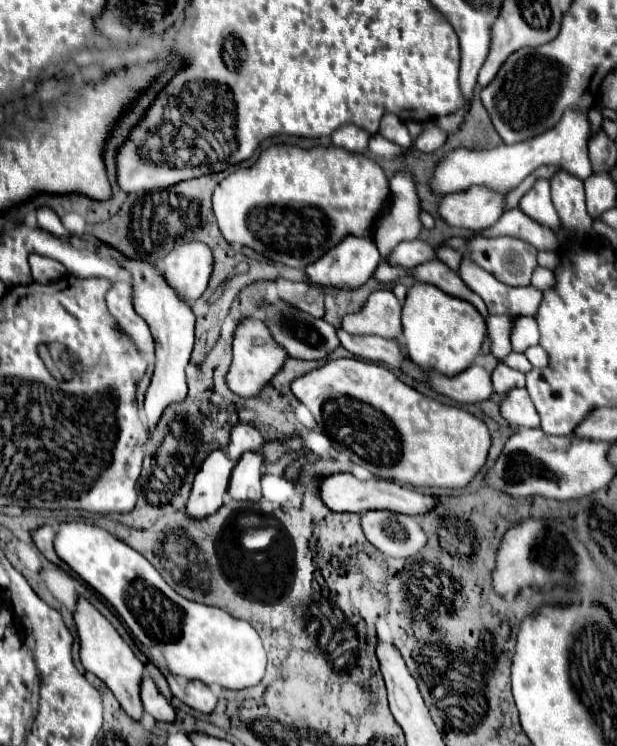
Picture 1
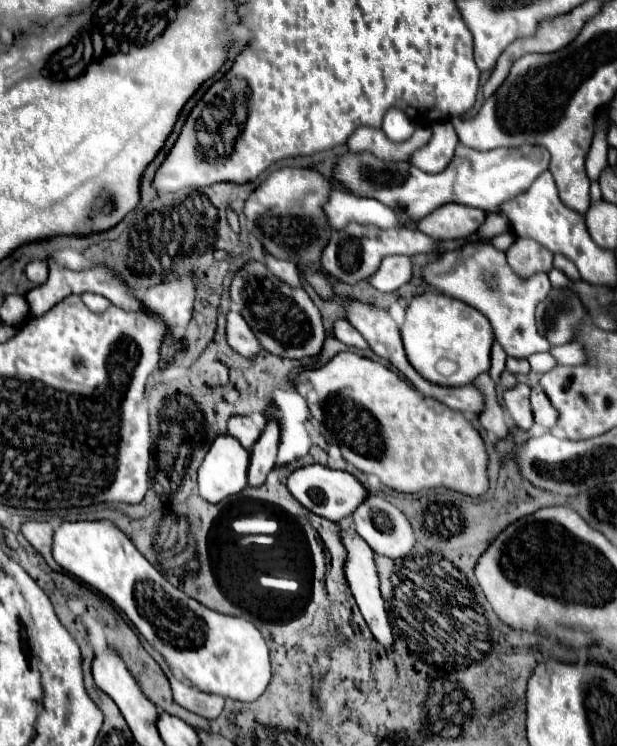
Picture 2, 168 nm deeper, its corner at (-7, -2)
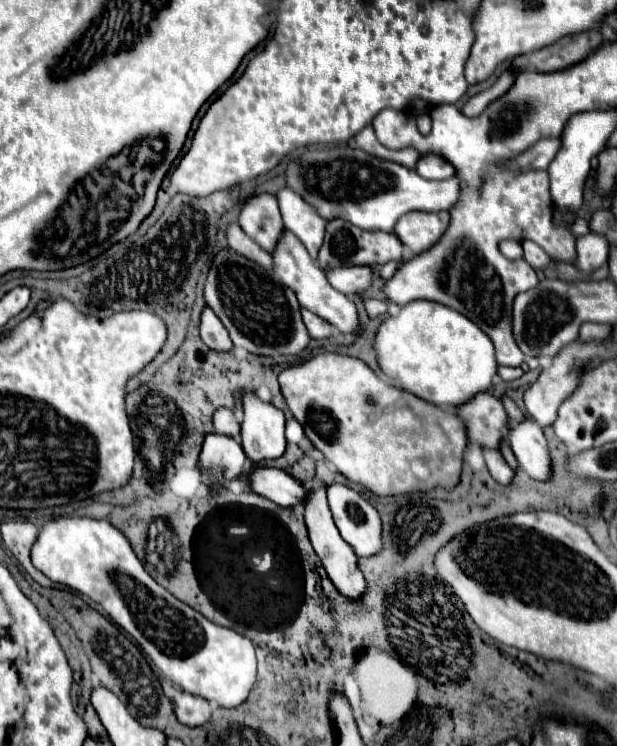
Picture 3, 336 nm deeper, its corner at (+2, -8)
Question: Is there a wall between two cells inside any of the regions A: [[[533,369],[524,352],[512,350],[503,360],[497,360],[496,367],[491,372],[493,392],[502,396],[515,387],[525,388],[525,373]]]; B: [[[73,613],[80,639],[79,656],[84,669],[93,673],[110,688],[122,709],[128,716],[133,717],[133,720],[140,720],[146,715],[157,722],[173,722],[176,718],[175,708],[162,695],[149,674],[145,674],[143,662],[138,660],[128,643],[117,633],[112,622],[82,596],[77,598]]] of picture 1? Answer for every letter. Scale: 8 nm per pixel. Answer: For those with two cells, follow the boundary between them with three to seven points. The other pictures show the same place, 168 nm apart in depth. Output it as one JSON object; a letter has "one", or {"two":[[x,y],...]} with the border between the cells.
{"A":{"two":[[503,360],[504,363],[512,368],[524,373]]},"B":{"two":[[145,674],[139,682],[139,697],[145,714]]}}

